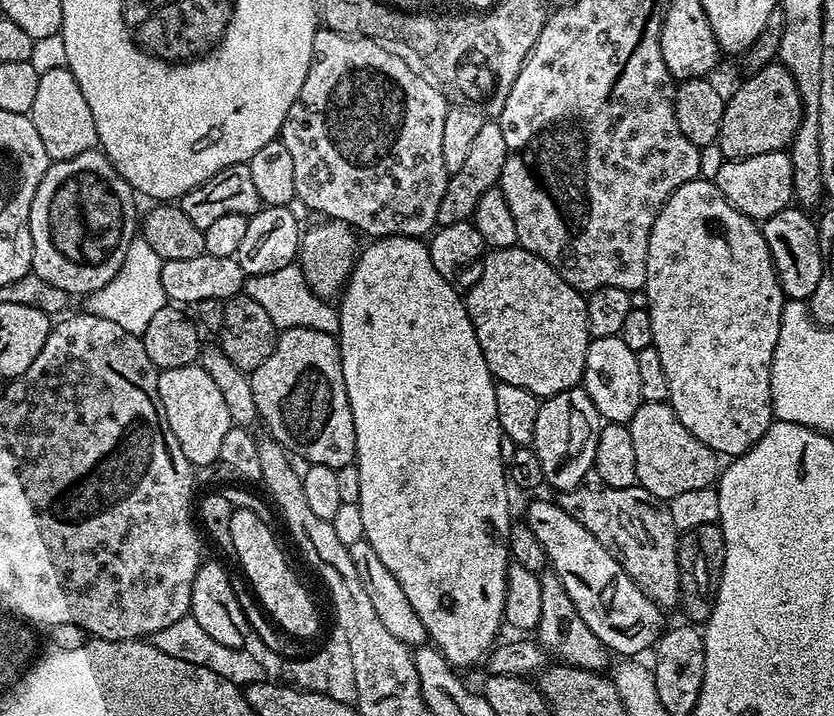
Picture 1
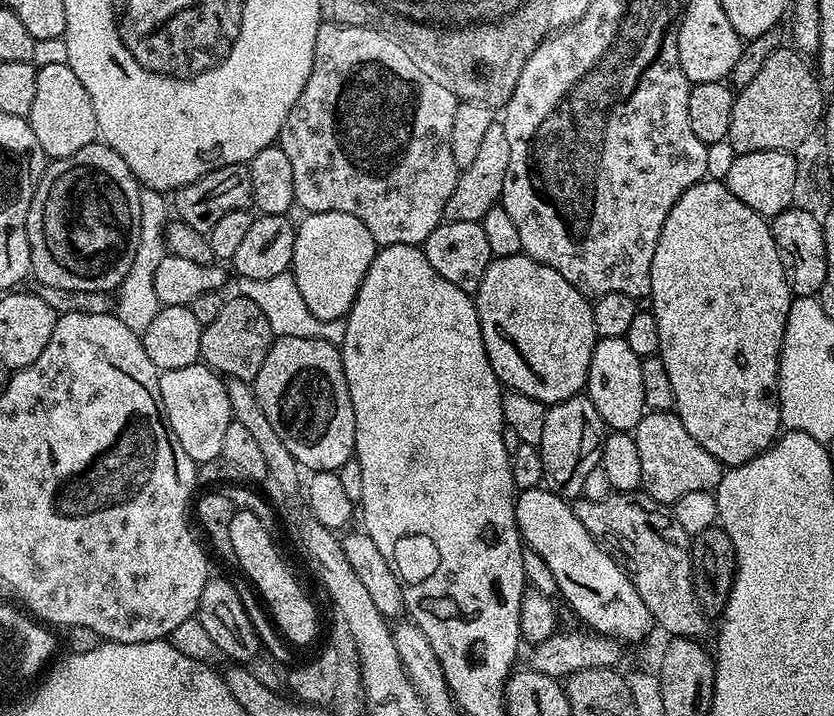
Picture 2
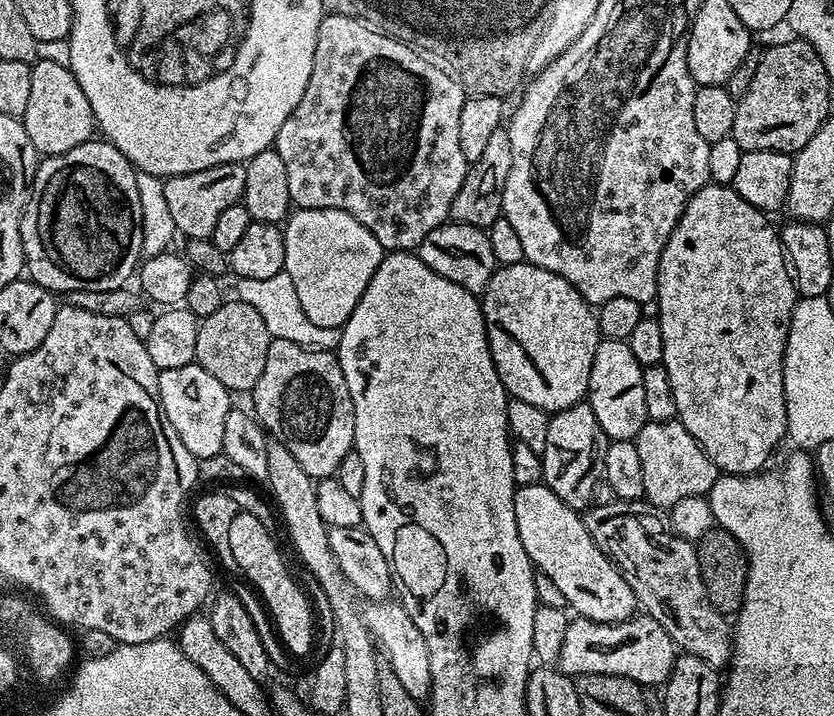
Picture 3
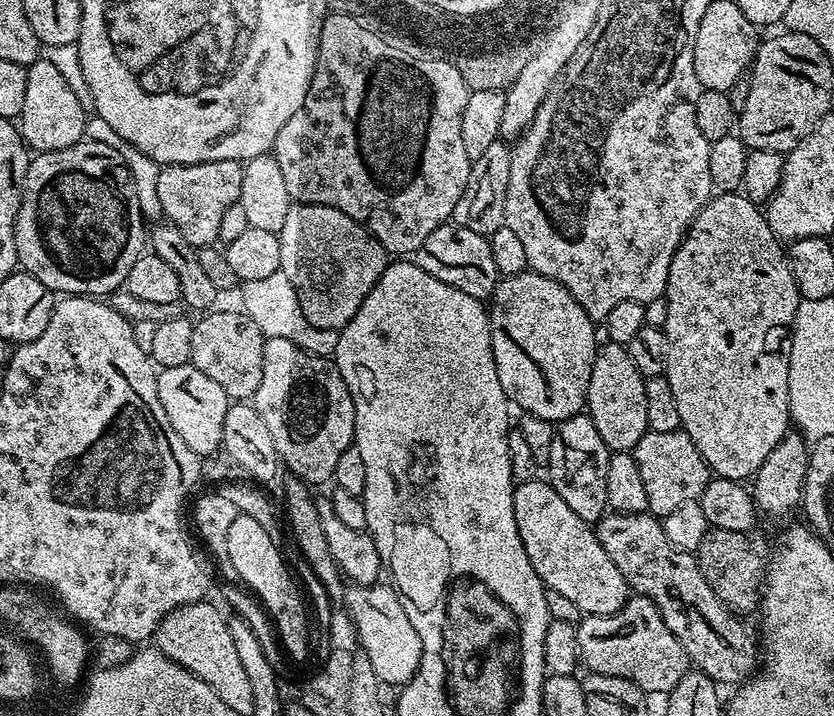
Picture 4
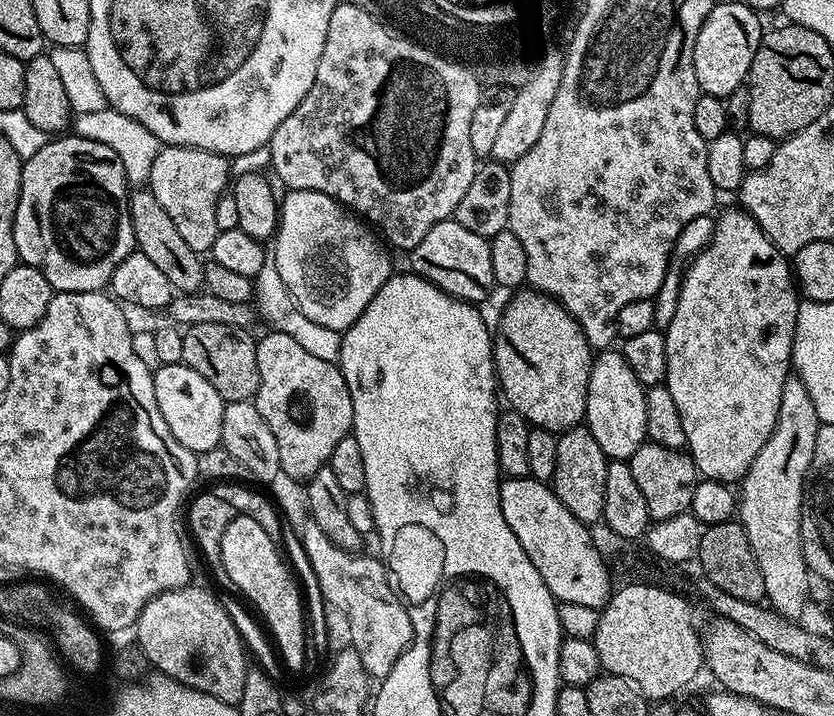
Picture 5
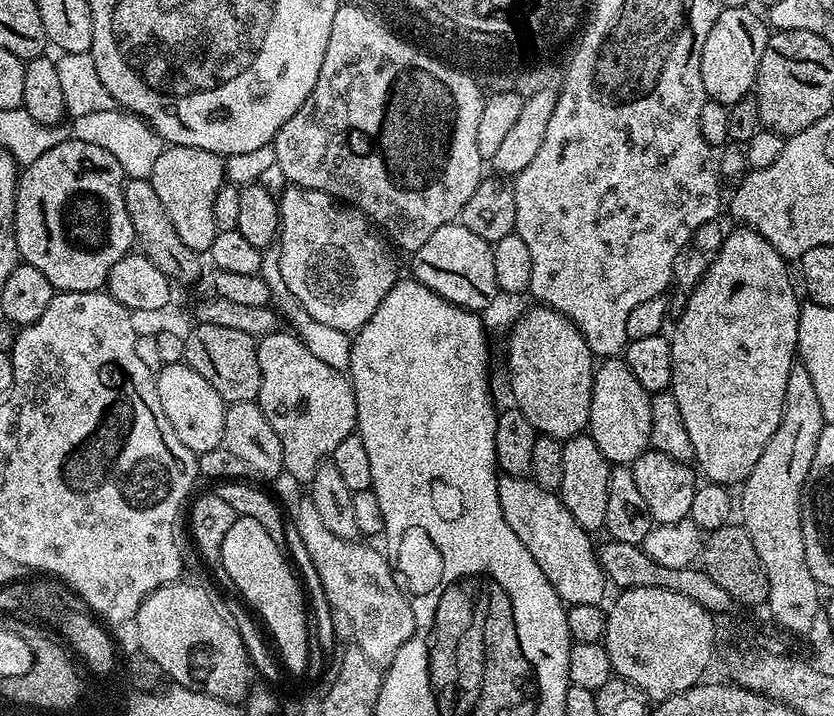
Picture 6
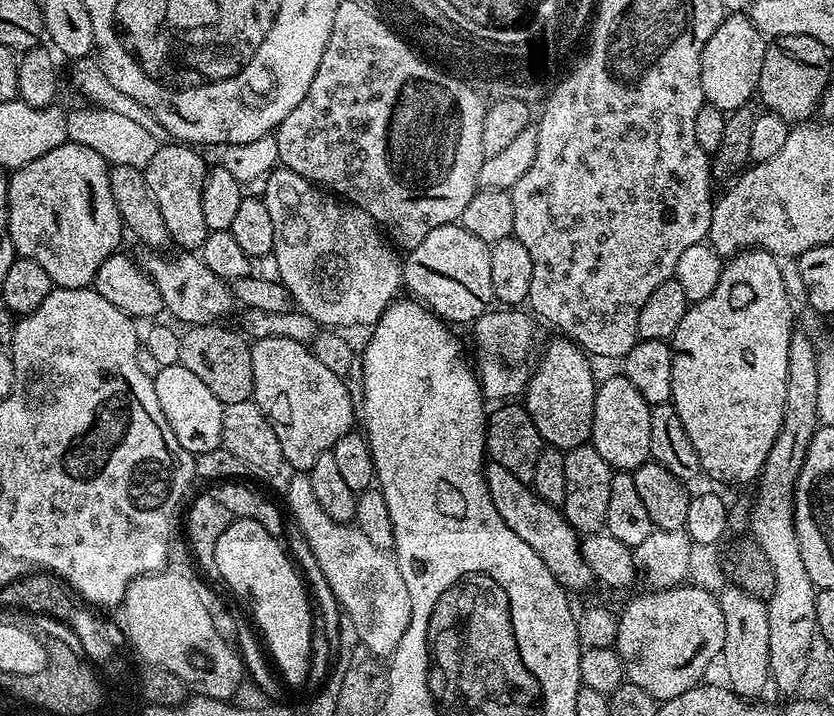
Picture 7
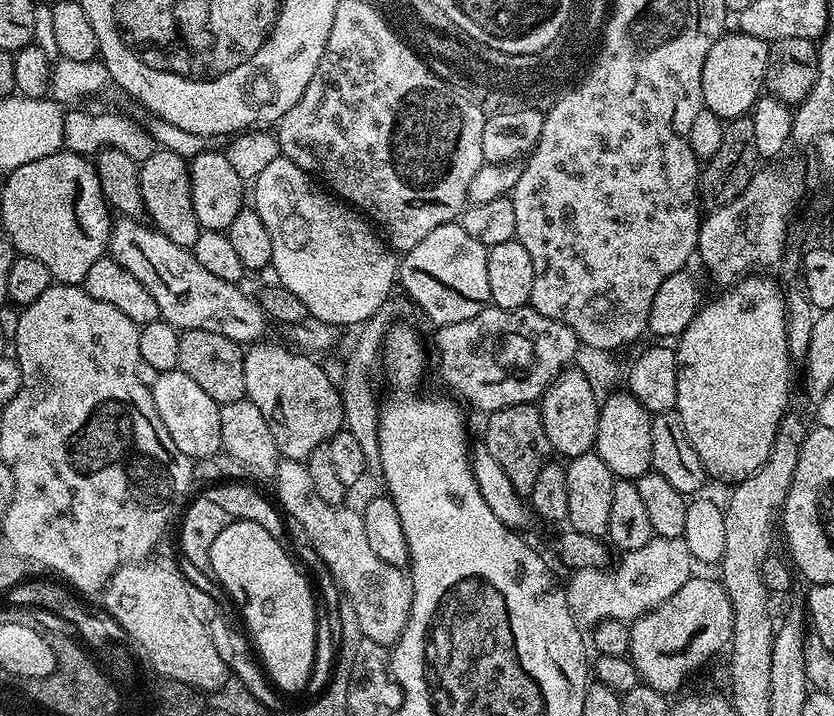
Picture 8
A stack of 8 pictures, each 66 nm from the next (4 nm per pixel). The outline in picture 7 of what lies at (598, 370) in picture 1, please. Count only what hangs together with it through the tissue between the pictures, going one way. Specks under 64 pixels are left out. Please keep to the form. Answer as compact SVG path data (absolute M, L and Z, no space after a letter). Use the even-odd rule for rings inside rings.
M622 374L599 381L594 398L594 422L591 446L614 470L635 472L638 466L650 460L650 405L637 388Z

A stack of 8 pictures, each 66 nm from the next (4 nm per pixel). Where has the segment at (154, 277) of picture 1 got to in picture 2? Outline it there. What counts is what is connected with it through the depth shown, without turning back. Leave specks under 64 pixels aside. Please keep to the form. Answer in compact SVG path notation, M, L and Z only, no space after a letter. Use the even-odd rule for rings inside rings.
M141 187L140 190L140 220L138 247L134 254L134 263L131 264L126 278L116 292L116 315L125 322L130 330L137 335L142 333L152 323L152 319L162 305L154 291L154 273L162 258L168 255L164 240L164 230L170 220L170 200L165 193L156 192L152 188ZM169 212L169 216L168 216Z

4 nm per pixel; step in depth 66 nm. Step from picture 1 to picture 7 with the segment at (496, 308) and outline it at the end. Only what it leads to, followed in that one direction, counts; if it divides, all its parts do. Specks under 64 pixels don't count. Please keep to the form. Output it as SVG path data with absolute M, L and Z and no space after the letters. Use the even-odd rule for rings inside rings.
M556 339L560 340L549 342L548 353L540 369L531 373L522 403L528 409L530 418L534 418L534 426L538 426L538 434L544 439L545 445L567 450L591 441L598 376L592 373L593 361L584 349L573 340Z

